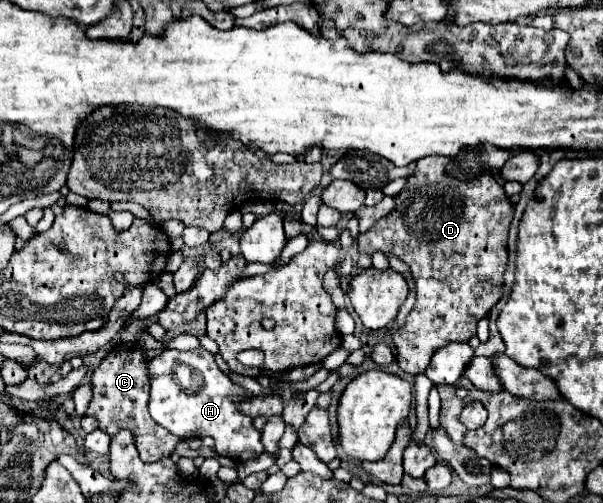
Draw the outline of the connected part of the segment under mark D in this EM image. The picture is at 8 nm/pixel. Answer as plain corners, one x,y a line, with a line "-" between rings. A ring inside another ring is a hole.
424,157
406,187
396,195
396,209
376,221
366,233
358,235
360,251
372,253
380,249
384,253
398,255
412,271
416,283
416,305
406,317
406,323
392,325
392,341
398,351
398,367
410,375
424,373
430,357
436,349
460,341
466,343
476,335
476,323
500,301
504,293
504,271
508,265
508,227
512,223
514,207
504,187
492,177
492,173
480,173
474,181
446,177
442,171
442,157

